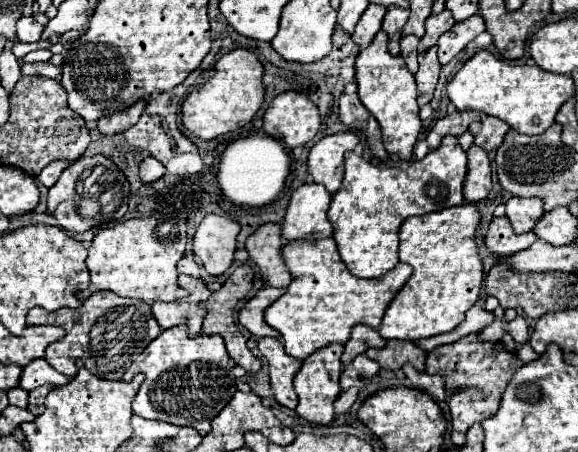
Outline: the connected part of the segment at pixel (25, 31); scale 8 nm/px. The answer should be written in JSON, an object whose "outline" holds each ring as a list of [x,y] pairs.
{"outline":[[[33,16],[17,20],[17,38],[19,38],[19,42],[37,42],[41,32],[43,32],[43,26],[37,24]]]}

